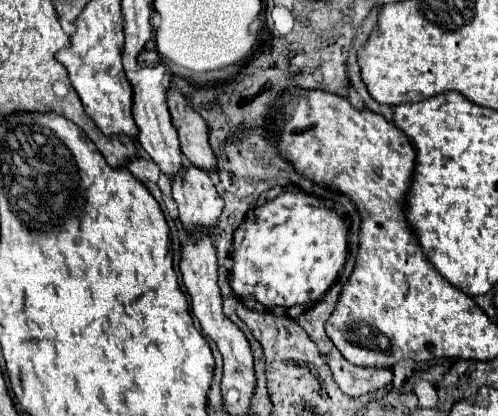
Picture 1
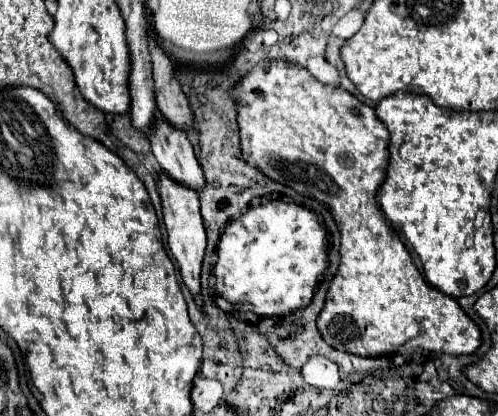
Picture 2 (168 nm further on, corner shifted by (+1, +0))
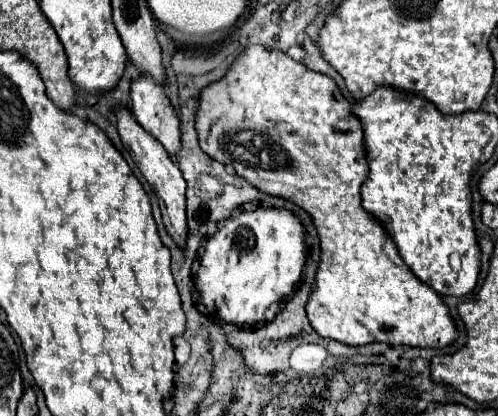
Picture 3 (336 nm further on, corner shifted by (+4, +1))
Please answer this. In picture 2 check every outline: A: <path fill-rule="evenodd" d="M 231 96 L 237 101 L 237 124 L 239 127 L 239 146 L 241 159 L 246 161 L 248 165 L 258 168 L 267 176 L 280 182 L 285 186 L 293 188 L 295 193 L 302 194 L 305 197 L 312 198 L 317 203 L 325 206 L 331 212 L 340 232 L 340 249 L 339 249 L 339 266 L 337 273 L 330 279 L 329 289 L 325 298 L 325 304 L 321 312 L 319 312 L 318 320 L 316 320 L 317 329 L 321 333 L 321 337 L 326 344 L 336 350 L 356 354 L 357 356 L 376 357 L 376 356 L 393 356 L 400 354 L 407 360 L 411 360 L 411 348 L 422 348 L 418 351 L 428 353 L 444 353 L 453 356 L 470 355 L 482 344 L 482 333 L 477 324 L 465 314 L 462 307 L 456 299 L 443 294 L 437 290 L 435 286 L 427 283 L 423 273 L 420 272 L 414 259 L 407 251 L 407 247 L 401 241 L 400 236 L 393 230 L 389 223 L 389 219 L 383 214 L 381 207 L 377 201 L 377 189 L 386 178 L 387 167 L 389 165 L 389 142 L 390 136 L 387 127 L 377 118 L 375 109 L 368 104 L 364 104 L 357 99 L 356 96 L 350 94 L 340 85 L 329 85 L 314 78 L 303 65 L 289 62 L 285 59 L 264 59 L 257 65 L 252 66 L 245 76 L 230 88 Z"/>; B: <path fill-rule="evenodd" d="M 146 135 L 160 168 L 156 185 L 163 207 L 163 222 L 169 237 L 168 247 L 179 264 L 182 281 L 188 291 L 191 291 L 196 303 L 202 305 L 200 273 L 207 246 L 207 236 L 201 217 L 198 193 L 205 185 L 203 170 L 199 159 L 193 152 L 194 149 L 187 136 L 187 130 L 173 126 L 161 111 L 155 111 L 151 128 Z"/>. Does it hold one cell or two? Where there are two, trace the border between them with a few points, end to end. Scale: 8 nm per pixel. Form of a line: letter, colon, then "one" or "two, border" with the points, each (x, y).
A: one
B: two, border (160, 171), (179, 182), (198, 192)

